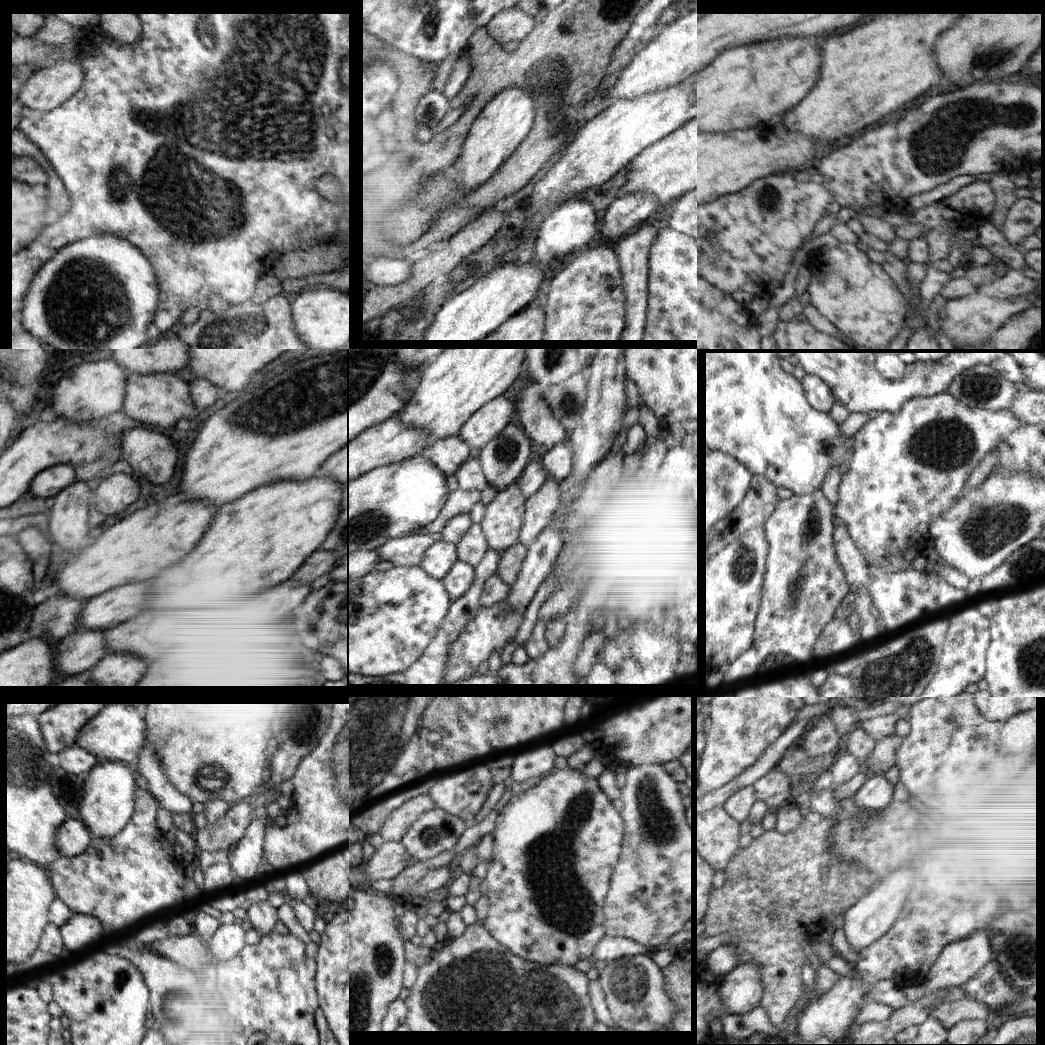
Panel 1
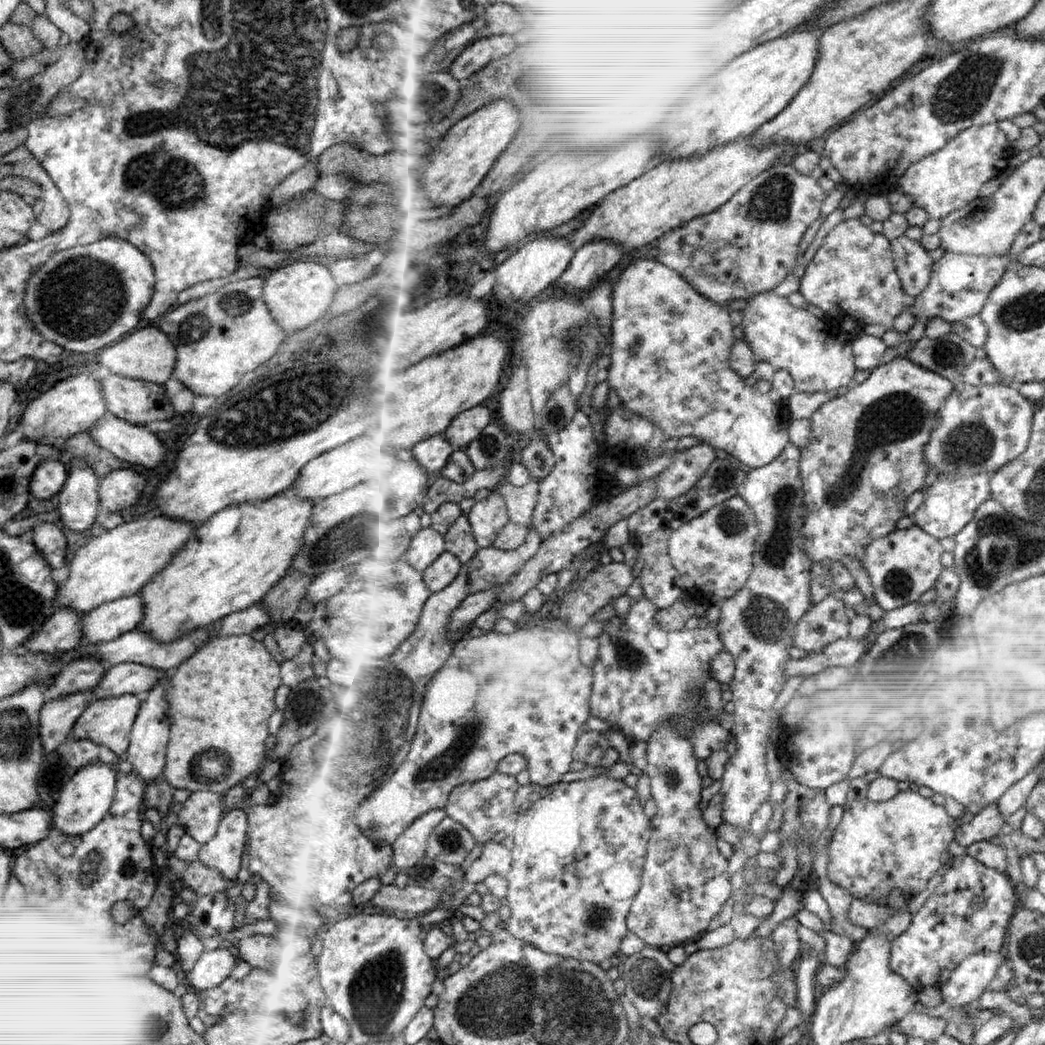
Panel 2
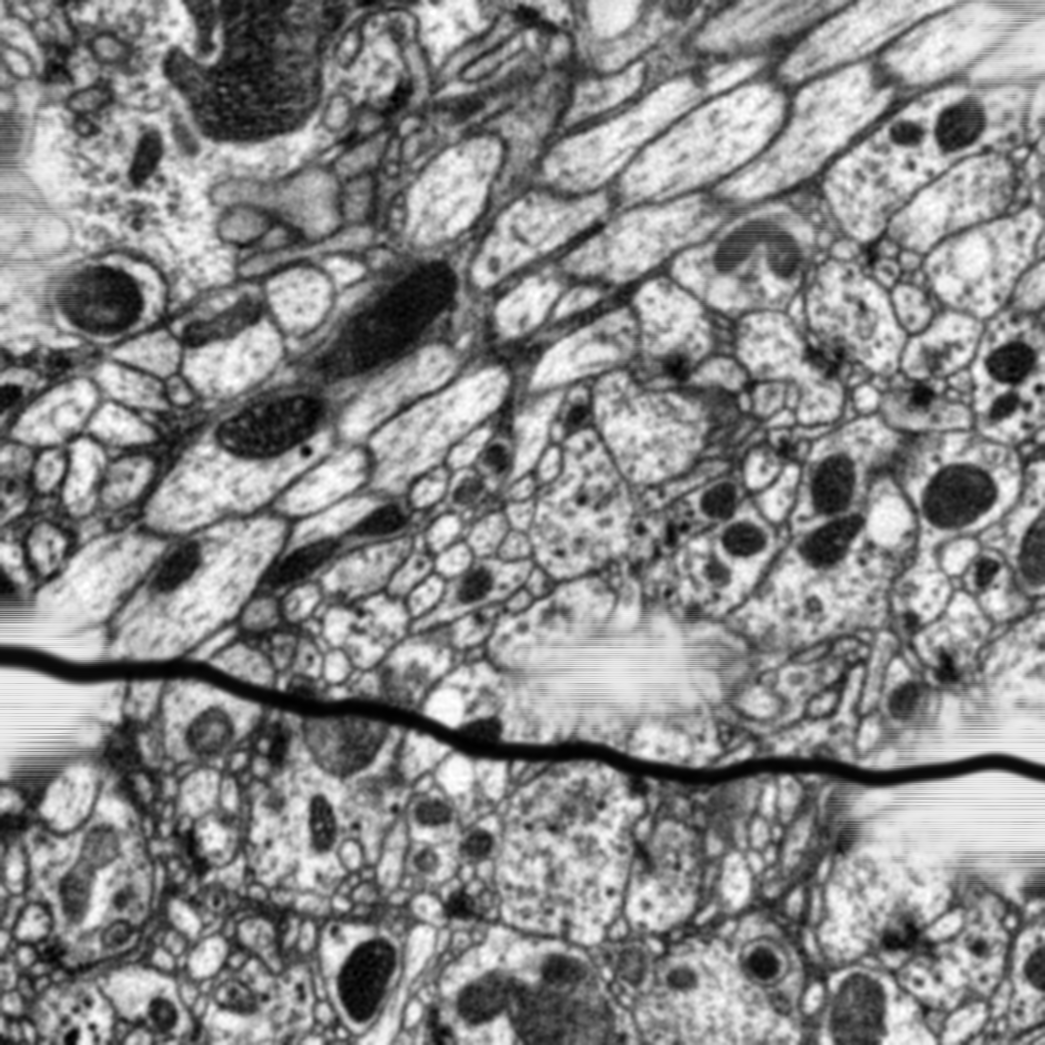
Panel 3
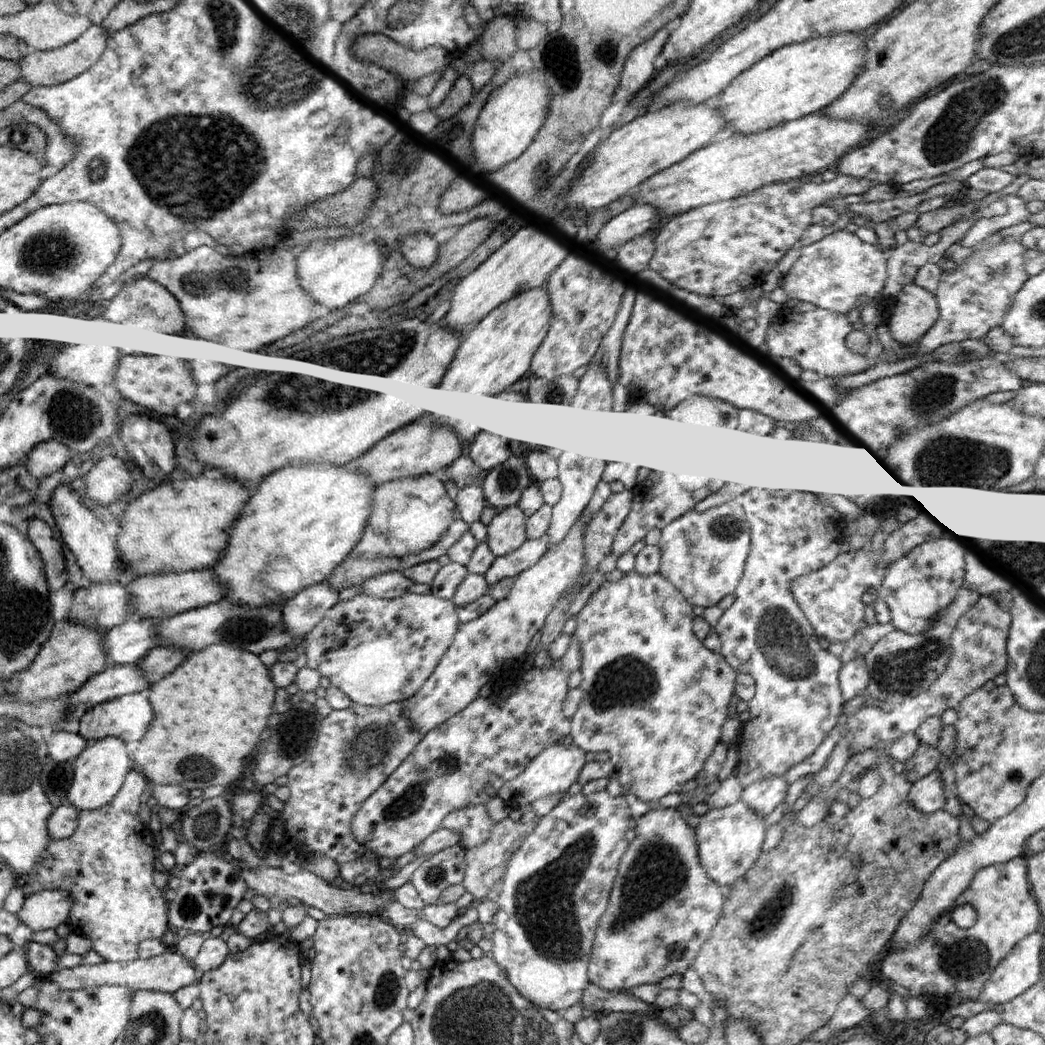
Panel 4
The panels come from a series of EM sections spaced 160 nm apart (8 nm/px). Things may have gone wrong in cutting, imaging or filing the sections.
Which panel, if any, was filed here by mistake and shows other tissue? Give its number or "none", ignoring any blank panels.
none

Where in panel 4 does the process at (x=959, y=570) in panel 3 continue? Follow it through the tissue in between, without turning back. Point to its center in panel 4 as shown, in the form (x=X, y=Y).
(x=950, y=467)

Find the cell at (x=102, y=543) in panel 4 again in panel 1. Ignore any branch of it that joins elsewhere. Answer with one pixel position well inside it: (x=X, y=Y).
(x=68, y=524)

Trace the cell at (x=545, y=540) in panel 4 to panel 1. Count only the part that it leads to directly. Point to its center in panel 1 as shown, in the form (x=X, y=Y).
(x=359, y=727)

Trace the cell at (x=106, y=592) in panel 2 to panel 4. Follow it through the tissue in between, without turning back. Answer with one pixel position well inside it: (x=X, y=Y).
(x=184, y=528)

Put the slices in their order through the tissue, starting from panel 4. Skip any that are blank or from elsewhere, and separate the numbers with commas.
4, 1, 2, 3

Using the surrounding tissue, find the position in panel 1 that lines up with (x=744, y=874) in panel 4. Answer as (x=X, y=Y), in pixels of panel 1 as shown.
(x=725, y=851)

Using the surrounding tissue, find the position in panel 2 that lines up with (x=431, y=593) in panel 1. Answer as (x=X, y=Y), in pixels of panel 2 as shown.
(x=418, y=578)

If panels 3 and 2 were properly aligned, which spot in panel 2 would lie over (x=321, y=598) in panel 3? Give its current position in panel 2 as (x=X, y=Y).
(x=328, y=599)

